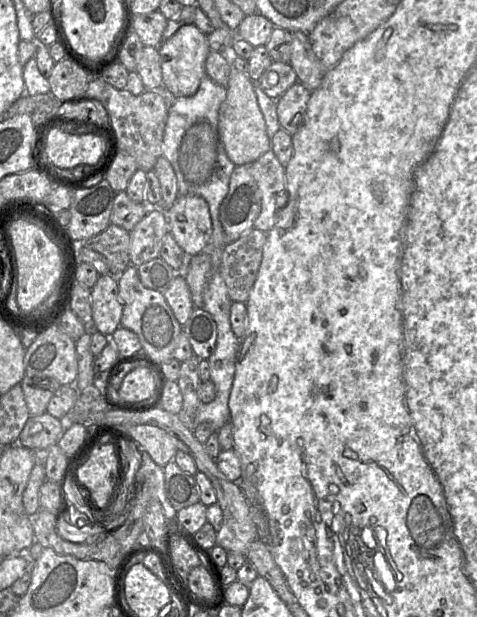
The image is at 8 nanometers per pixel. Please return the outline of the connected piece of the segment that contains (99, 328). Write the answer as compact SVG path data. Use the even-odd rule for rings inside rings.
M100 275L90 290L90 296L93 330L111 336L120 326L122 316L117 277Z

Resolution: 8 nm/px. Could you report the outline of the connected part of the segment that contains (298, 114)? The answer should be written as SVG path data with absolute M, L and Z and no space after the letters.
M297 81L277 99L277 114L280 127L295 135L306 121L306 112L311 92Z

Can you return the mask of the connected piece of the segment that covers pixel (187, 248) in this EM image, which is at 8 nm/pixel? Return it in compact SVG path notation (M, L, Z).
M180 195L169 209L163 210L168 221L168 232L186 256L194 256L208 249L213 226L204 198Z

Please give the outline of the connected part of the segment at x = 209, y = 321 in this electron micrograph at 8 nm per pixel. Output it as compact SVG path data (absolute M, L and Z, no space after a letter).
M194 308L182 329L193 353L207 360L215 351L217 339L217 325L212 315L203 308Z

